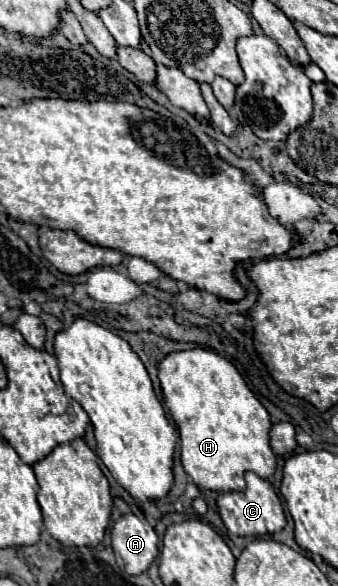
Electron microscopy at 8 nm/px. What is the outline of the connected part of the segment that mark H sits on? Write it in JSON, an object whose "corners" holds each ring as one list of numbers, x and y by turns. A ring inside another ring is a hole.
{"corners":[[202,347,172,351,160,361,158,379,180,433,182,467,200,489,242,491,246,471,262,479,276,471,276,455,268,443,270,415,228,359]]}

